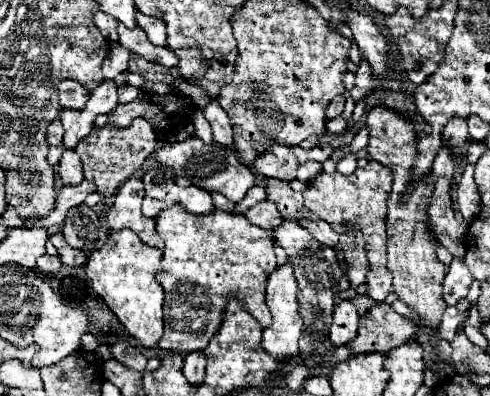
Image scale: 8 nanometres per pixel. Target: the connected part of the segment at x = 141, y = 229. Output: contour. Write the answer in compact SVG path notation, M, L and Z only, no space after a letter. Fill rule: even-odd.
M132 178L124 182L124 186L116 194L116 200L108 212L108 224L112 230L130 228L140 236L140 240L148 242L150 246L162 248L164 240L156 232L154 218L146 218L140 212L142 198L144 198L144 184L140 178Z

